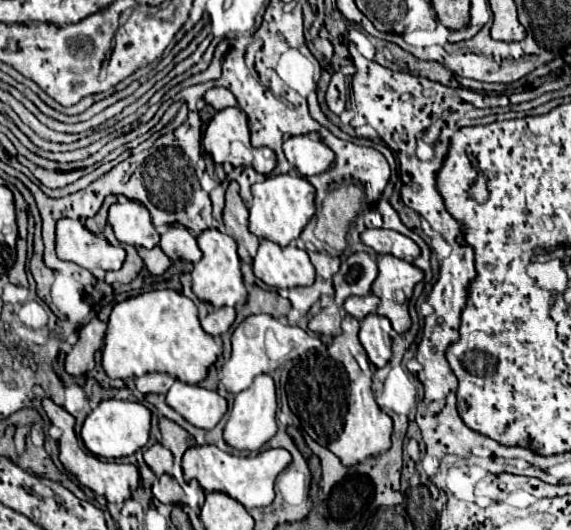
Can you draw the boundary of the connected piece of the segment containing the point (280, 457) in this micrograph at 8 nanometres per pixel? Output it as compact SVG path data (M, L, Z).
M195 445L185 451L183 455L183 475L185 481L197 479L199 485L211 493L211 491L221 491L235 501L239 501L245 509L253 507L267 507L271 505L275 491L273 483L275 477L291 463L291 455L285 449L267 449L259 455L249 455L249 457L239 457L239 455L229 455L221 451L215 445Z

